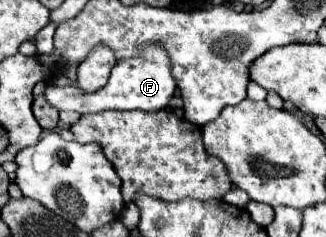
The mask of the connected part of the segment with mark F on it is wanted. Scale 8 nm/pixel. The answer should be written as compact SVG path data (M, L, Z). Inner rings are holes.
M153 43L149 47L145 47L145 51L133 59L125 59L119 61L113 71L111 77L107 81L107 85L97 91L97 93L85 93L81 91L77 85L67 85L67 87L57 87L57 85L47 85L45 89L45 99L59 111L77 111L81 115L85 113L101 113L107 109L117 109L117 111L133 111L133 109L141 109L141 111L161 111L169 105L173 93L175 93L175 83L171 77L171 63L167 53L161 47L155 47Z

